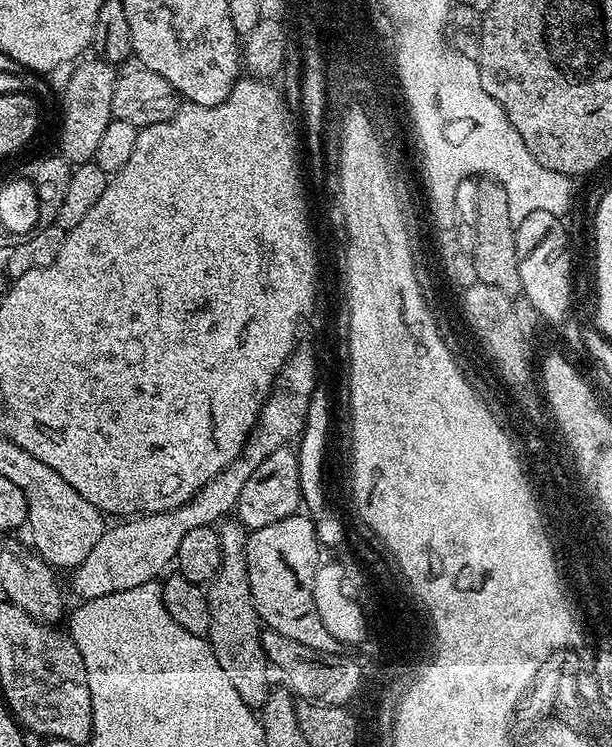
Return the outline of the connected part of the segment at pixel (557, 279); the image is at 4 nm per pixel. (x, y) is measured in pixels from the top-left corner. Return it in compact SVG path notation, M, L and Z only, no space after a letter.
M534 210L534 214L526 214L526 218L522 218L522 222L516 225L516 249L518 250L518 274L520 275L520 292L523 299L529 300L533 304L534 310L537 311L539 319L546 322L556 324L568 312L568 307L572 304L572 248L568 245L568 232L564 229L565 221L561 217L550 214L546 210Z

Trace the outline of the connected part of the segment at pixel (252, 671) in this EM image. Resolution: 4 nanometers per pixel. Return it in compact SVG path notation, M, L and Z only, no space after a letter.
M224 522L219 525L220 545L222 546L222 562L218 574L207 585L208 605L210 606L210 630L207 641L214 650L214 658L228 675L234 690L238 690L238 698L253 710L264 707L270 694L268 688L268 672L270 665L262 650L260 634L262 621L254 606L254 594L250 590L248 577L248 537L243 524Z

